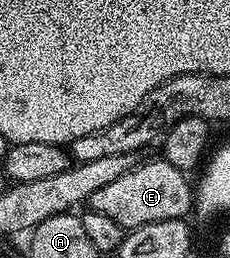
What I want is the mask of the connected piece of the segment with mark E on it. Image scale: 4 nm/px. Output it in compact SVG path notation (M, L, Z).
M155 158L155 163L139 162L124 177L116 177L109 185L104 185L104 189L99 189L92 193L88 200L89 210L104 213L104 217L112 217L112 221L119 223L124 229L133 229L140 225L148 225L152 221L168 221L169 219L186 219L192 211L192 183L188 180L187 172L176 169L165 159Z

